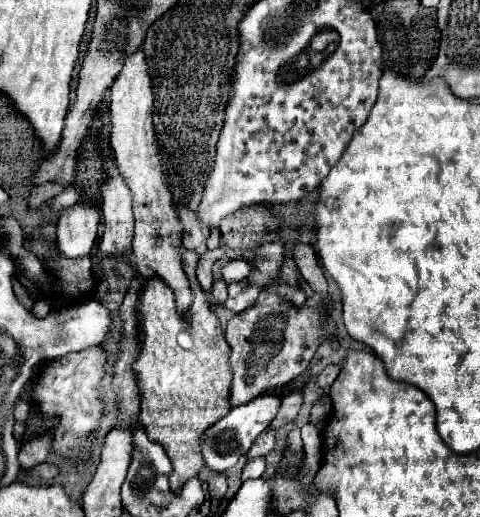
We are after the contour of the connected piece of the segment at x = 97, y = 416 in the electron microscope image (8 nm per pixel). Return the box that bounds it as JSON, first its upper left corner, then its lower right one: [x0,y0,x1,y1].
[33,347,107,457]

